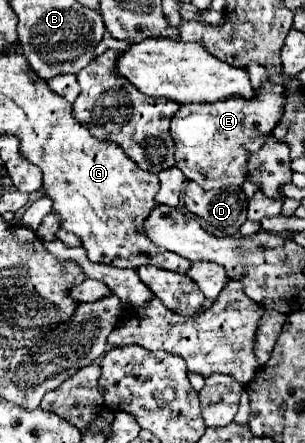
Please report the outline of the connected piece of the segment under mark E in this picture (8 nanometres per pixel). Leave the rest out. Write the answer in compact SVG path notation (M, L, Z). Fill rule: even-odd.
M264 78L260 88L254 90L254 98L244 99L240 96L232 96L214 104L192 104L192 106L180 106L180 110L174 114L170 124L170 136L174 138L176 146L176 166L182 170L186 180L198 182L202 188L212 190L228 184L242 184L246 180L248 172L248 158L266 142L266 136L274 130L274 126L280 122L284 112L284 94L286 84L276 82L274 78Z

